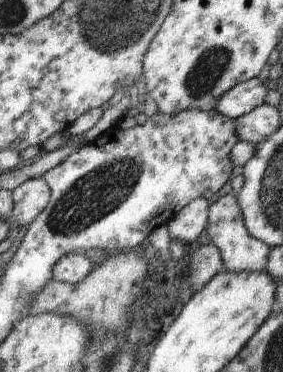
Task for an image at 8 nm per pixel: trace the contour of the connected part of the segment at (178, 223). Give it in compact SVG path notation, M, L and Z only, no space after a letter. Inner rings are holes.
M196 198L186 204L168 223L174 241L192 246L200 233L207 228L209 205L207 199Z

